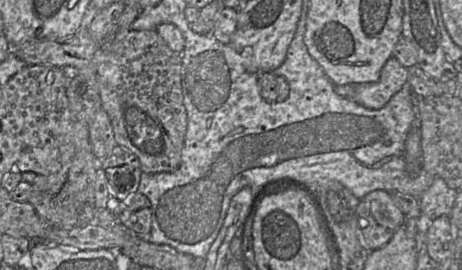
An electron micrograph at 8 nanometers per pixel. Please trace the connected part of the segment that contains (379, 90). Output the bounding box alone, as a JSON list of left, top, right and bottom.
[335,57,408,109]

